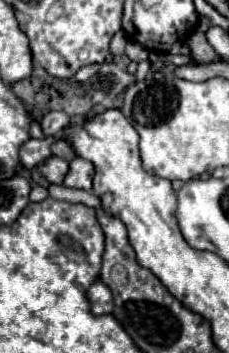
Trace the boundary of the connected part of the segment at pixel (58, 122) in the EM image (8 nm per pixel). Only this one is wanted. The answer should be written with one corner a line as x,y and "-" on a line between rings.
50,111
48,115
44,115
40,125
46,135
58,135
64,127
70,125
70,117
64,115
64,111

